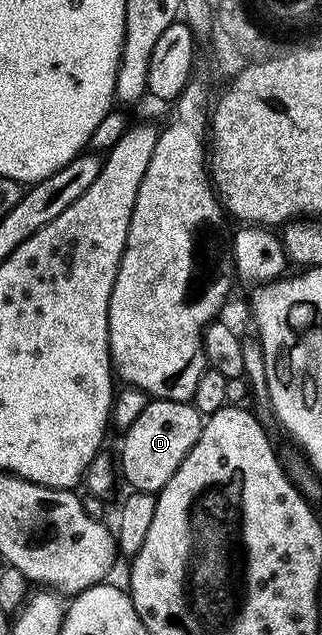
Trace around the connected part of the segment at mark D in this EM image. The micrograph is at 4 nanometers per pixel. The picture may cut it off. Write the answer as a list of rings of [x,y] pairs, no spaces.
[[[151,400],[149,405],[144,407],[144,411],[140,413],[140,417],[132,423],[129,429],[125,430],[123,436],[126,438],[122,441],[122,467],[120,463],[120,471],[121,474],[123,471],[126,475],[126,479],[131,485],[130,489],[155,495],[161,493],[162,488],[168,483],[168,479],[172,479],[172,475],[176,475],[180,463],[184,463],[188,451],[192,451],[192,447],[196,447],[202,434],[203,424],[204,417],[193,404],[185,401]]]

